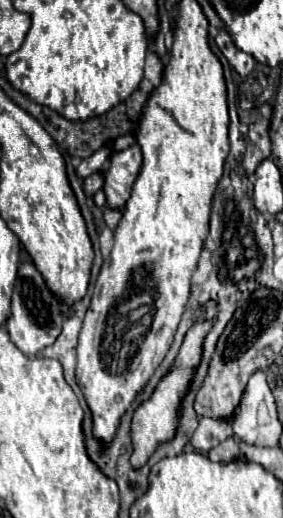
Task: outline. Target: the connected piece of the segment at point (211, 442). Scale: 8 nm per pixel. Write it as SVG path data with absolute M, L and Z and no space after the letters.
M202 417L196 433L192 435L192 445L194 445L194 449L208 453L210 449L214 449L218 443L222 443L224 439L228 439L232 435L234 435L232 417L226 417L226 419Z

